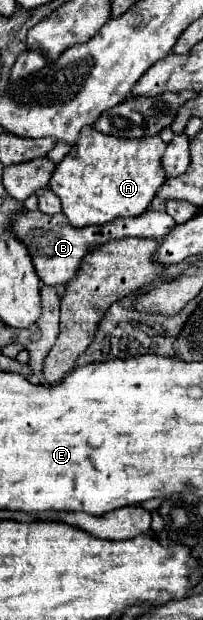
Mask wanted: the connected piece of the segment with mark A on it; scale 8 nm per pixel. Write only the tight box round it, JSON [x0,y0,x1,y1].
[48,128,166,228]

